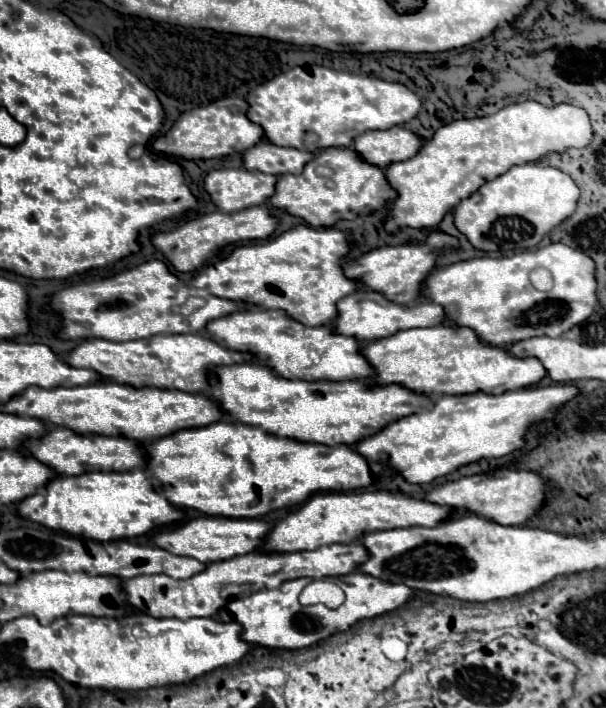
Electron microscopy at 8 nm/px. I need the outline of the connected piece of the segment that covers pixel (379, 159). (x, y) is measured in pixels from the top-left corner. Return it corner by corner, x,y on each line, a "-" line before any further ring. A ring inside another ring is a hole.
391,127
387,131
365,131
355,137
353,151
379,169
385,169
389,163
411,159
421,147
421,139
403,127

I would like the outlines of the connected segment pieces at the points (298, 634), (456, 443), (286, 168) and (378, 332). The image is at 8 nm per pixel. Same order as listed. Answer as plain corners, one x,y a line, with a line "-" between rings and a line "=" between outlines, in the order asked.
363,573
333,577
331,581
335,581
345,593
345,603
339,609
327,609
325,605
311,605
311,607
299,605
299,593
309,581
293,579
293,581
281,583
277,589
261,589
259,593
229,601
227,611
225,609
219,611
219,621
239,623
241,625
239,637
251,645
261,645
271,649
301,649
301,647
315,645
317,641
337,631
347,631
353,623
361,619
369,619
369,617
397,609
413,593
407,585
391,585
=
535,385
507,391
501,395
441,395
433,405
401,417
377,433
361,439
355,451
367,461
379,461
387,455
387,467
399,471
409,483
431,483
455,471
461,465
483,457
503,457
523,447
523,431
535,419
551,419
553,411
577,395
573,385
=
263,141
243,153
243,167
267,175
285,175
285,173
295,175
303,171
303,165
311,161
311,157
313,153
291,147
277,147
269,141
=
357,291
357,293
351,293
337,301
337,317
331,323
331,327
333,327
333,333
355,337
361,343
367,343
367,341
391,337
397,331
415,329
415,327
435,327
439,323
443,323
441,305
435,305
429,301
417,303
417,305
397,305
397,303
387,301
381,293

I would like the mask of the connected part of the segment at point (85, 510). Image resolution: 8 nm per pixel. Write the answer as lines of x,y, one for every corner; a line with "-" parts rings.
141,469
125,473
81,473
75,477
57,475
45,485
45,493
37,491
21,499
15,507
21,517
47,529
65,531
73,537
93,541
139,537
183,517
183,513
175,509
163,493
155,491
151,477

